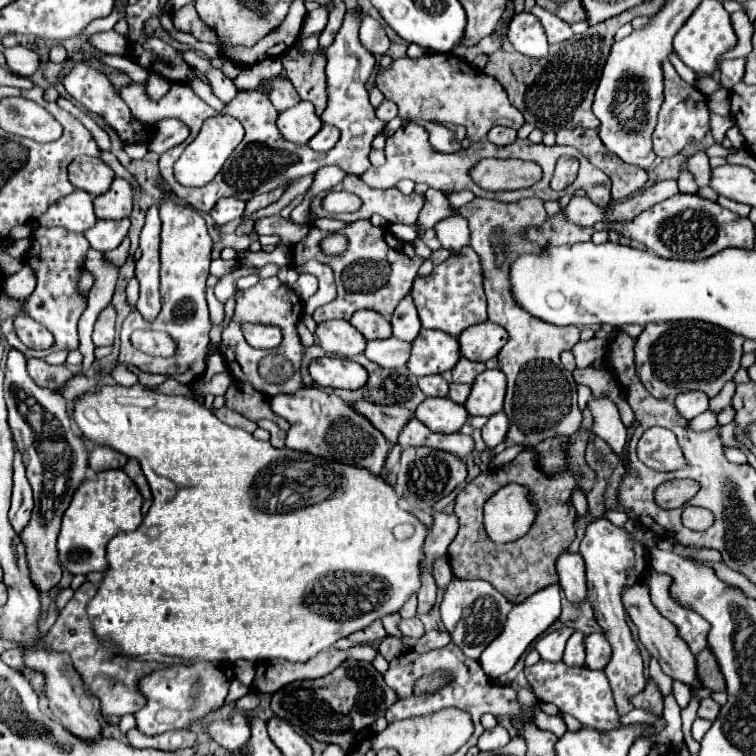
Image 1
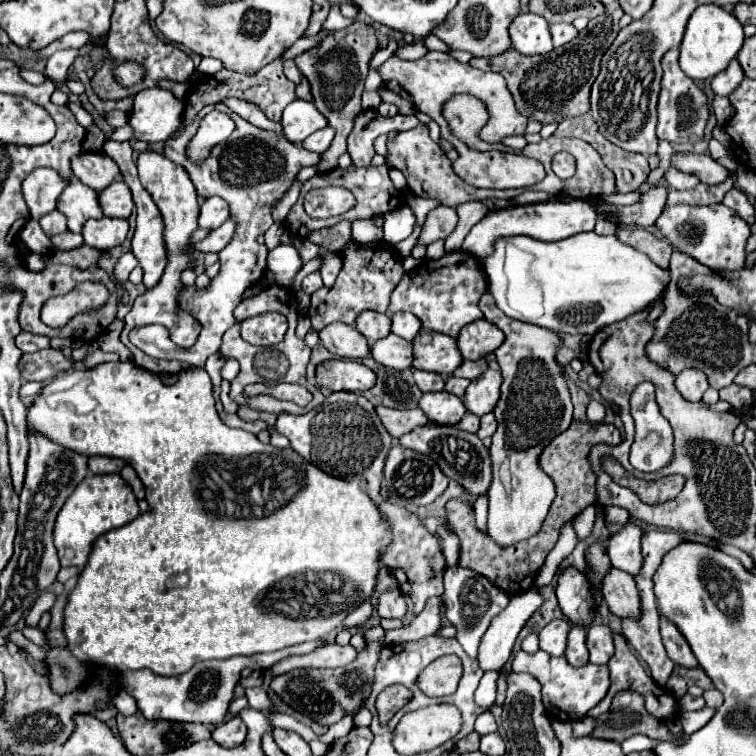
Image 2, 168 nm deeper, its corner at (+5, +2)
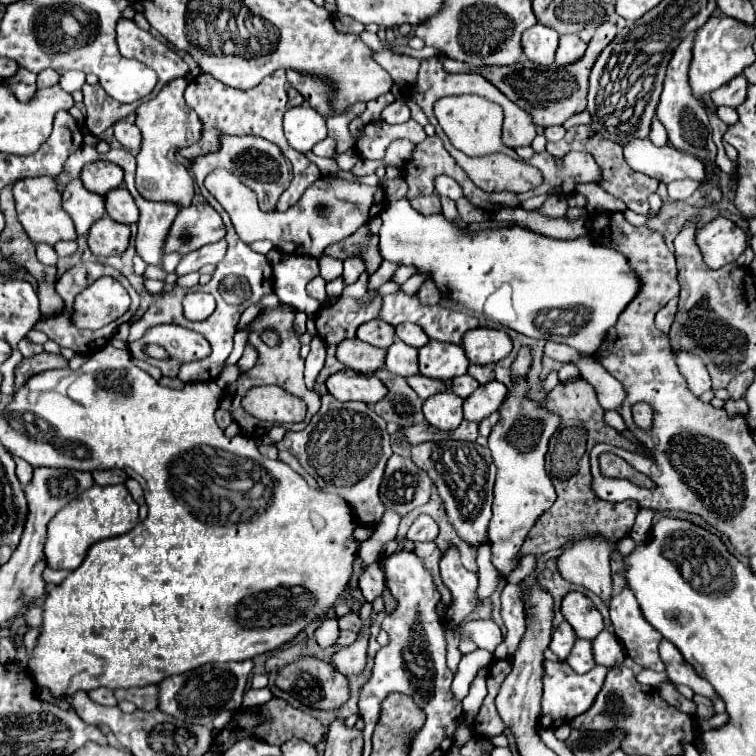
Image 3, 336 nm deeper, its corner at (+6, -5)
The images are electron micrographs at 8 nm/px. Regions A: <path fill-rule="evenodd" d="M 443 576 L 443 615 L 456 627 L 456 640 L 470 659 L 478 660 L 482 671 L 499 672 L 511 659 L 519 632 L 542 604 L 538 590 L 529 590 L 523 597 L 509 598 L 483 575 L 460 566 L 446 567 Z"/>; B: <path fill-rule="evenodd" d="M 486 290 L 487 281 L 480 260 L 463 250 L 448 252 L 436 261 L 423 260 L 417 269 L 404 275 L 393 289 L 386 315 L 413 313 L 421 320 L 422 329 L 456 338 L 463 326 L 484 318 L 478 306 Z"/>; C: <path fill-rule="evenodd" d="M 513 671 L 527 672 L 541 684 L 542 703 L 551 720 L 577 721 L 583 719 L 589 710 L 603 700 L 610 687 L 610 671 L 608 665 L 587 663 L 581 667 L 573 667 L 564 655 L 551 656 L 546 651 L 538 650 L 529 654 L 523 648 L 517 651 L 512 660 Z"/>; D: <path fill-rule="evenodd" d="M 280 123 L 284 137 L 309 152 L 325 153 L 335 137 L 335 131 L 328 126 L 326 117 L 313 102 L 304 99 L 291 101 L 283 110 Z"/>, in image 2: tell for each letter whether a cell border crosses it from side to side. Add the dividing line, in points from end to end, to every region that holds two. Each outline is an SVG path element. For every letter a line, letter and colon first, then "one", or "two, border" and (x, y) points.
A: two, border (510, 598), (506, 605), (490, 621), (482, 634), (477, 647), (477, 658)
B: one
C: one
D: two, border (327, 126), (312, 132), (301, 144)

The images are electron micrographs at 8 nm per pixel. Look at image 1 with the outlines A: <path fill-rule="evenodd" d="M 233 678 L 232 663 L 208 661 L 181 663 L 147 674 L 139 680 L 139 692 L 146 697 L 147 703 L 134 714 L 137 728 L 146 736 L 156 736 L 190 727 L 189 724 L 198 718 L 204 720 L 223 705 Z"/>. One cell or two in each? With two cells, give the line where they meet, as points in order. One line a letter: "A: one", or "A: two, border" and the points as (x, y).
A: one

